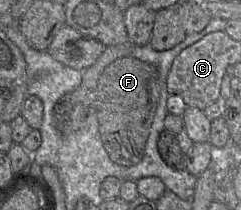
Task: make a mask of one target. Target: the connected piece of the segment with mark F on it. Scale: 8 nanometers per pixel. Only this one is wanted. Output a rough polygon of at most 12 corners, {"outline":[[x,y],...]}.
{"outline":[[126,56],[94,92],[104,149],[140,161],[159,101],[155,65]]}

